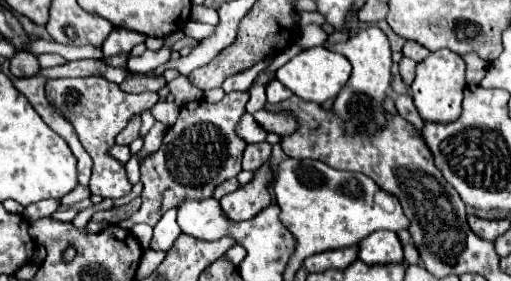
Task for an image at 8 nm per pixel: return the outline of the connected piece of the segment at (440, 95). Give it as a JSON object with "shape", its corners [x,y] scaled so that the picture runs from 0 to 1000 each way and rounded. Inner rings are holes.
{"shape":[[[885,178],[841,185],[838,206],[814,228],[814,270],[806,292],[806,342],[822,413],[838,434],[881,434],[904,406],[904,356],[912,313],[912,221]]]}

